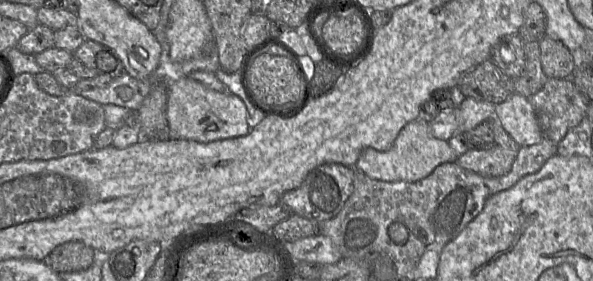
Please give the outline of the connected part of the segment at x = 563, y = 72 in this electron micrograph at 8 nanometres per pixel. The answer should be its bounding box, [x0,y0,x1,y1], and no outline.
[539,35,575,78]

